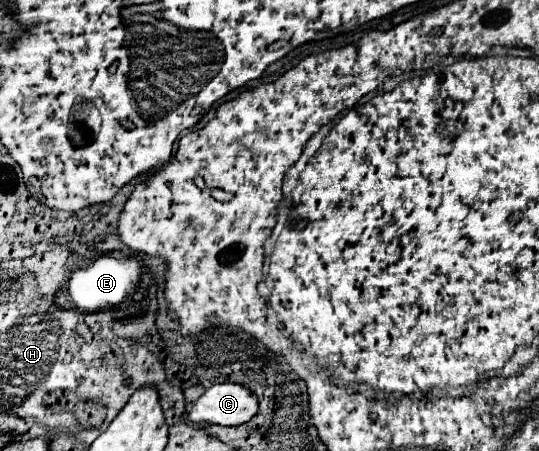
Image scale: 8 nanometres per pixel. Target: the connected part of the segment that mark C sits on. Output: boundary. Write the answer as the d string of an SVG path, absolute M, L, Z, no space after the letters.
M232 382L210 386L188 412L188 420L196 424L240 426L258 412L256 396Z

